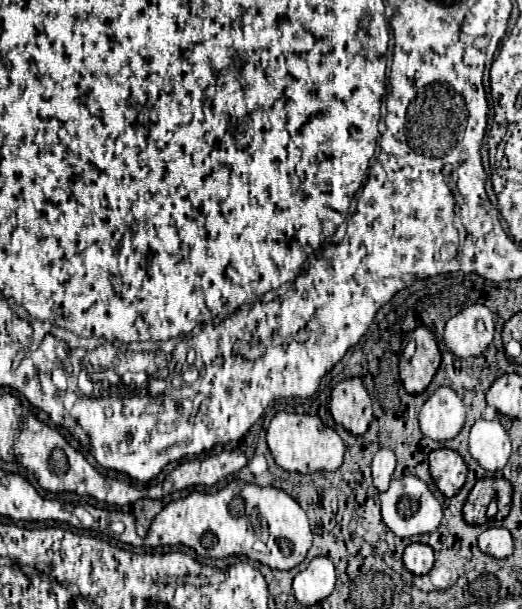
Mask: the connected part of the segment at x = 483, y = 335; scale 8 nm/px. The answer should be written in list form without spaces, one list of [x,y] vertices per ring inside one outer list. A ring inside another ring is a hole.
[[[475,304],[453,316],[445,326],[445,346],[459,358],[481,356],[493,342],[495,318],[487,306]]]

